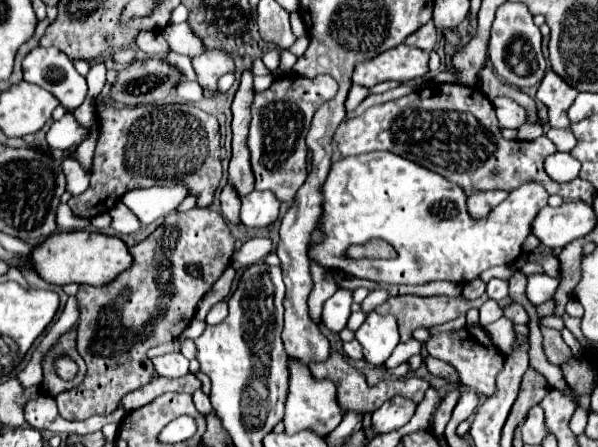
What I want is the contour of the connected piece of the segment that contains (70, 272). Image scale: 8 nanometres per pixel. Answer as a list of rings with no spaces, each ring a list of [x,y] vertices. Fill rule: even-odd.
[[[56,232],[44,242],[40,242],[28,256],[36,264],[36,274],[48,284],[92,284],[102,286],[122,270],[132,264],[128,246],[118,236],[108,236],[100,232]]]

